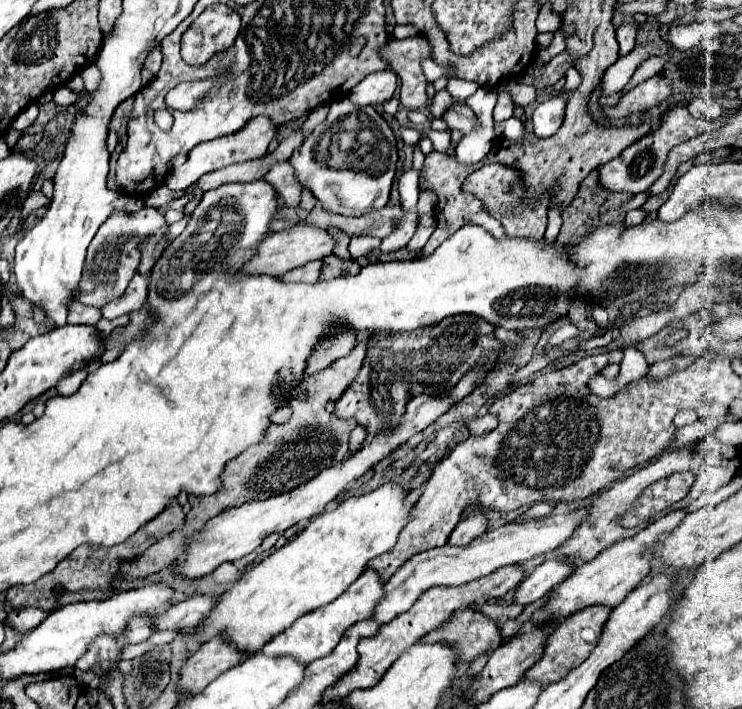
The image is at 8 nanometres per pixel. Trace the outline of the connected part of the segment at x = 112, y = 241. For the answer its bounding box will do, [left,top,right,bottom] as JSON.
[76,206,166,308]

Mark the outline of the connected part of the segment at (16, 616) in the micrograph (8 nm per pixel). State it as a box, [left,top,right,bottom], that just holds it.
[6,610,48,628]

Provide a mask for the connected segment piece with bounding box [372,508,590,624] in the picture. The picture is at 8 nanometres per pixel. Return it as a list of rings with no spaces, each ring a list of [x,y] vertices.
[[[576,508],[566,514],[556,514],[556,516],[546,516],[542,520],[528,520],[522,524],[504,524],[498,530],[486,532],[472,540],[468,546],[450,546],[444,544],[440,548],[426,550],[422,554],[412,556],[386,584],[386,596],[374,610],[374,618],[380,624],[388,624],[392,618],[396,618],[400,612],[410,610],[410,606],[418,600],[418,596],[432,588],[432,586],[456,586],[456,584],[466,584],[470,580],[476,580],[480,576],[490,574],[492,570],[498,570],[500,566],[516,564],[530,560],[540,554],[548,554],[558,550],[566,538],[578,530],[578,526],[588,518],[586,508]]]

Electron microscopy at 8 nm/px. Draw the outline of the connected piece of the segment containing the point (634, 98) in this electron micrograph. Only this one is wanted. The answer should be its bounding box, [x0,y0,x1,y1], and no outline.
[602,76,672,122]

